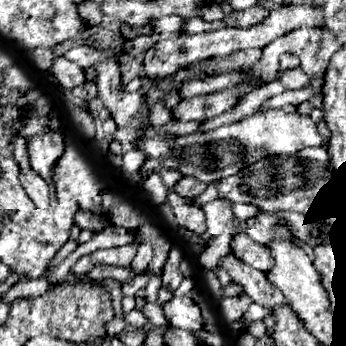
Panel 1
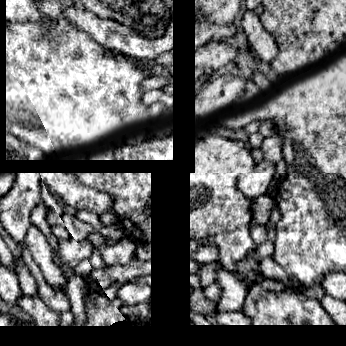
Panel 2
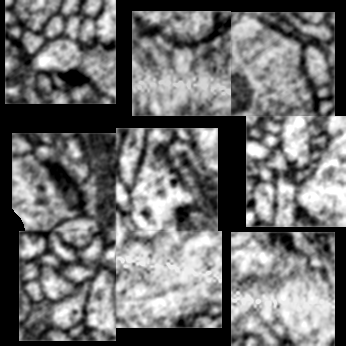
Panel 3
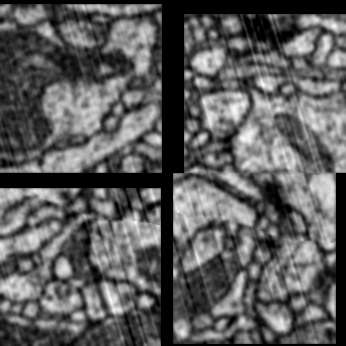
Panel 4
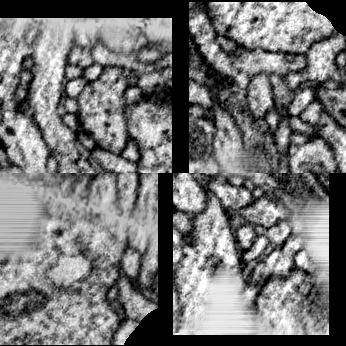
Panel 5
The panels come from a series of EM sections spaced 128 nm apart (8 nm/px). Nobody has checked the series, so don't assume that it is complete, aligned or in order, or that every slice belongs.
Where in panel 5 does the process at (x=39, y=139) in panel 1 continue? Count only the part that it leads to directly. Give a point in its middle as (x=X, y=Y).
(x=227, y=147)

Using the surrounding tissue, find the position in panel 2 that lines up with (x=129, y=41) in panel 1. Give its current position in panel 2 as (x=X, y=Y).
(x=211, y=72)

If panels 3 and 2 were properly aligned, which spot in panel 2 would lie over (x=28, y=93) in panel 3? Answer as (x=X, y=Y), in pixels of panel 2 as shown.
(x=239, y=309)

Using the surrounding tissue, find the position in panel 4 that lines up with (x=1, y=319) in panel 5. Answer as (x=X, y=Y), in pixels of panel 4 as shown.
(x=320, y=123)

